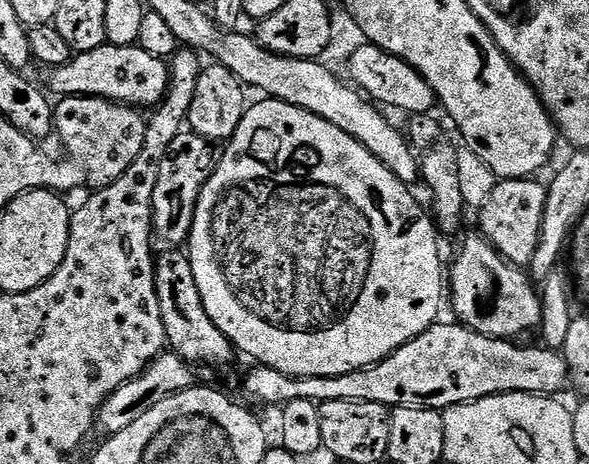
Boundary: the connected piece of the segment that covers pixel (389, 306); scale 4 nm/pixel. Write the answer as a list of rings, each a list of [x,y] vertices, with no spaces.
[[[261,99],[261,104],[256,104],[247,109],[242,118],[242,122],[238,126],[238,130],[234,130],[232,139],[227,141],[228,148],[216,161],[216,168],[212,172],[212,177],[206,182],[206,186],[200,191],[200,197],[196,199],[196,209],[194,210],[194,218],[192,219],[192,229],[186,241],[186,255],[190,266],[194,270],[194,282],[198,286],[198,294],[202,294],[202,306],[206,306],[206,314],[210,314],[210,322],[214,322],[214,326],[218,326],[218,330],[222,330],[222,334],[226,334],[226,338],[232,343],[233,349],[237,353],[245,352],[250,359],[256,360],[257,365],[273,368],[287,376],[341,376],[342,374],[350,374],[357,372],[363,368],[370,367],[371,364],[377,364],[378,361],[384,360],[394,350],[398,350],[406,342],[410,342],[418,334],[422,334],[430,327],[431,324],[437,323],[441,319],[440,303],[446,300],[446,268],[440,265],[440,244],[436,241],[438,237],[438,229],[434,223],[433,217],[427,211],[420,209],[418,201],[412,197],[413,189],[409,185],[404,184],[392,173],[389,168],[382,166],[382,162],[378,162],[378,158],[374,158],[374,154],[370,154],[370,150],[366,150],[366,146],[362,146],[354,138],[350,138],[350,134],[346,134],[342,130],[338,130],[338,126],[334,126],[330,122],[326,122],[322,118],[318,118],[314,114],[310,114],[306,110],[302,110],[298,106],[290,106],[281,100]]]

